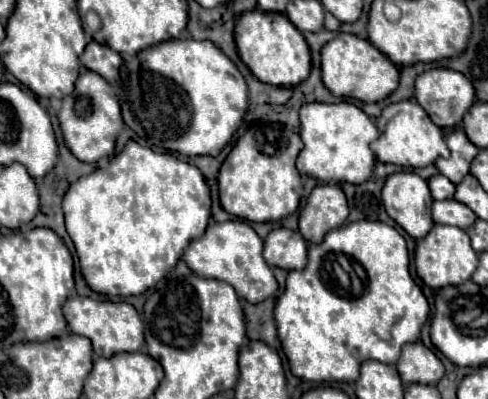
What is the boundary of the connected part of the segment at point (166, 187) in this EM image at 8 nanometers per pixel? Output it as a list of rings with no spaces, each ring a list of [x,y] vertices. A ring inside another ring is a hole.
[[[128,141],[124,151],[112,157],[106,169],[96,169],[70,185],[62,209],[66,215],[66,231],[74,241],[80,269],[90,289],[110,297],[130,297],[154,287],[176,267],[188,243],[204,233],[210,221],[212,199],[198,167],[180,161],[170,153],[156,153],[136,141]]]

